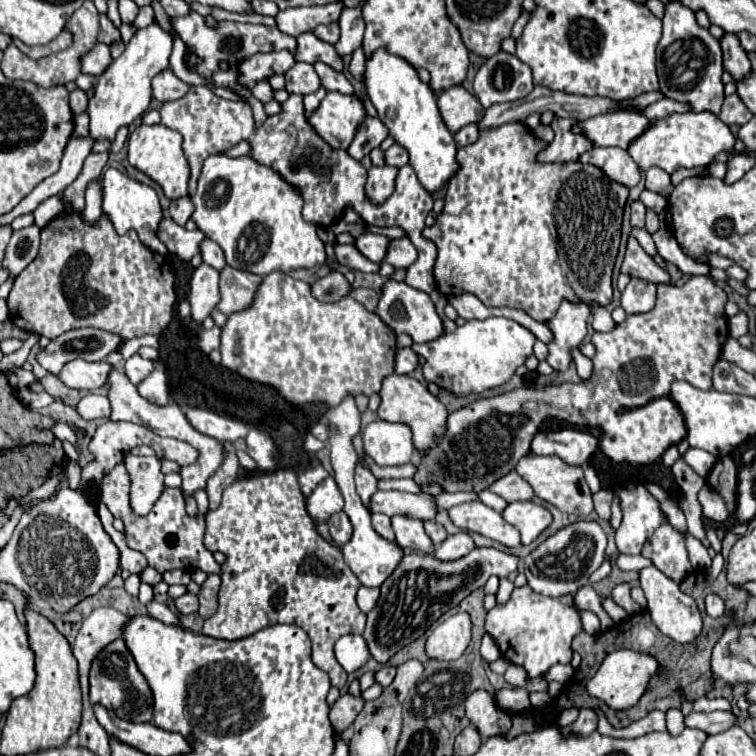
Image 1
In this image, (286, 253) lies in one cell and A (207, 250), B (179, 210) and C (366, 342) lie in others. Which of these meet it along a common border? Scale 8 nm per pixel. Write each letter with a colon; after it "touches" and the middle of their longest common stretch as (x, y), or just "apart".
A: touches (219, 246)
B: touches (193, 205)
C: touches (277, 270)

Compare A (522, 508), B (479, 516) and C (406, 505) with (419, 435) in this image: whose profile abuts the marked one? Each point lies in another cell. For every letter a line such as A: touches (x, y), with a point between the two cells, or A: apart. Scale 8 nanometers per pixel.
A: apart
B: apart
C: apart

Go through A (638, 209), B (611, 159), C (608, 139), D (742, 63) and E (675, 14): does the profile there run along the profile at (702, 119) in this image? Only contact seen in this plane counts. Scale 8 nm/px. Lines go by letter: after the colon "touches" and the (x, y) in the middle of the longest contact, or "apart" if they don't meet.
A: apart
B: touches (633, 159)
C: touches (639, 135)
D: apart
E: touches (705, 111)

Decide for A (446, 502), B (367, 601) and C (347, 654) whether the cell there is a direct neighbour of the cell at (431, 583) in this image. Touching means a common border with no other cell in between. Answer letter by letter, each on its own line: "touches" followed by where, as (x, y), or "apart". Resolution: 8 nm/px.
A: apart
B: touches (376, 601)
C: touches (366, 645)

